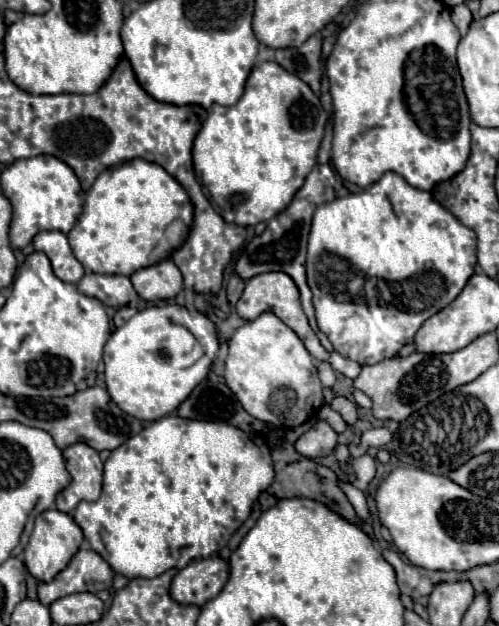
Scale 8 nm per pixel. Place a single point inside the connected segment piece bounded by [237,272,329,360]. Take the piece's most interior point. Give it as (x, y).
(276, 292)

